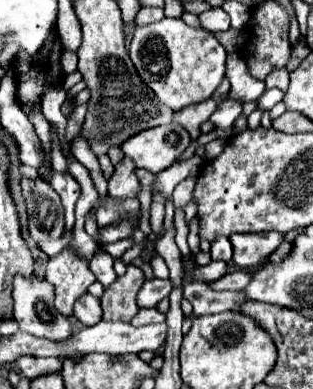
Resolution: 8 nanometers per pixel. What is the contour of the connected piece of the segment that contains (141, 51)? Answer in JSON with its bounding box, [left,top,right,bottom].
[129,17,225,111]

